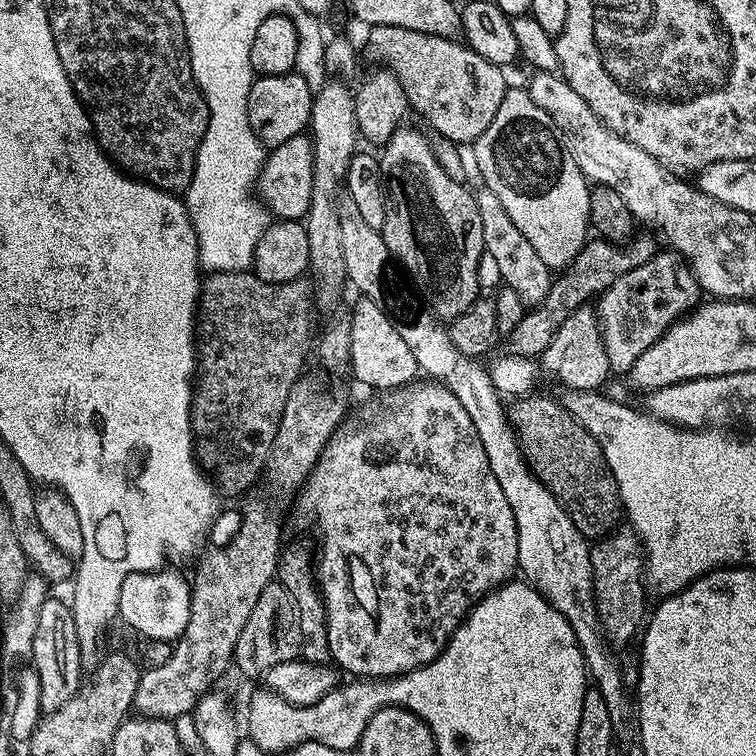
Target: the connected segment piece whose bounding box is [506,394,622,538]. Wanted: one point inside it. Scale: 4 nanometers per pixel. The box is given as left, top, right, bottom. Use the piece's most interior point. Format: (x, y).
(561, 454)

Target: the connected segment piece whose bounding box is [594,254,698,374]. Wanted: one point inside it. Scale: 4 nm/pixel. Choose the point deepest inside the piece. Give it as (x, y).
(633, 313)

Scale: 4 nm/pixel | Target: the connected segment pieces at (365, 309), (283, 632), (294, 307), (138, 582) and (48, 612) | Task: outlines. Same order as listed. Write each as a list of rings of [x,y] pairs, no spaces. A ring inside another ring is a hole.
[[[365,298],[357,300],[350,313],[351,375],[356,375],[357,382],[365,384],[368,388],[400,390],[411,385],[417,379],[418,369],[414,362],[414,354],[410,354],[406,342],[402,342],[402,337],[398,335],[393,317],[388,317],[379,303]]]
[[[273,582],[262,590],[250,618],[246,622],[246,630],[242,630],[242,638],[236,643],[234,657],[235,667],[241,668],[248,676],[263,677],[278,662],[290,662],[300,656],[300,631],[297,614],[290,594],[279,582]]]
[[[251,271],[246,272],[214,272],[203,277],[200,286],[200,302],[198,305],[198,319],[196,321],[196,358],[198,371],[194,377],[194,391],[192,394],[192,434],[196,449],[196,463],[214,481],[217,489],[228,492],[244,492],[256,479],[261,479],[265,471],[268,455],[274,442],[274,434],[278,434],[278,422],[282,418],[282,410],[286,406],[286,398],[290,398],[290,390],[294,382],[305,371],[304,359],[309,359],[308,339],[312,336],[312,300],[314,304],[314,288],[307,279],[291,280],[281,284],[262,282]]]
[[[168,571],[130,574],[126,582],[122,582],[122,590],[118,594],[118,616],[137,632],[137,637],[175,642],[186,630],[186,622],[190,622],[192,590],[189,581],[183,580],[176,572]]]
[[[49,598],[38,614],[38,630],[33,640],[31,667],[36,667],[35,683],[39,685],[40,709],[44,714],[56,712],[70,698],[74,698],[82,687],[80,680],[80,643],[74,626],[71,607],[56,598]]]

